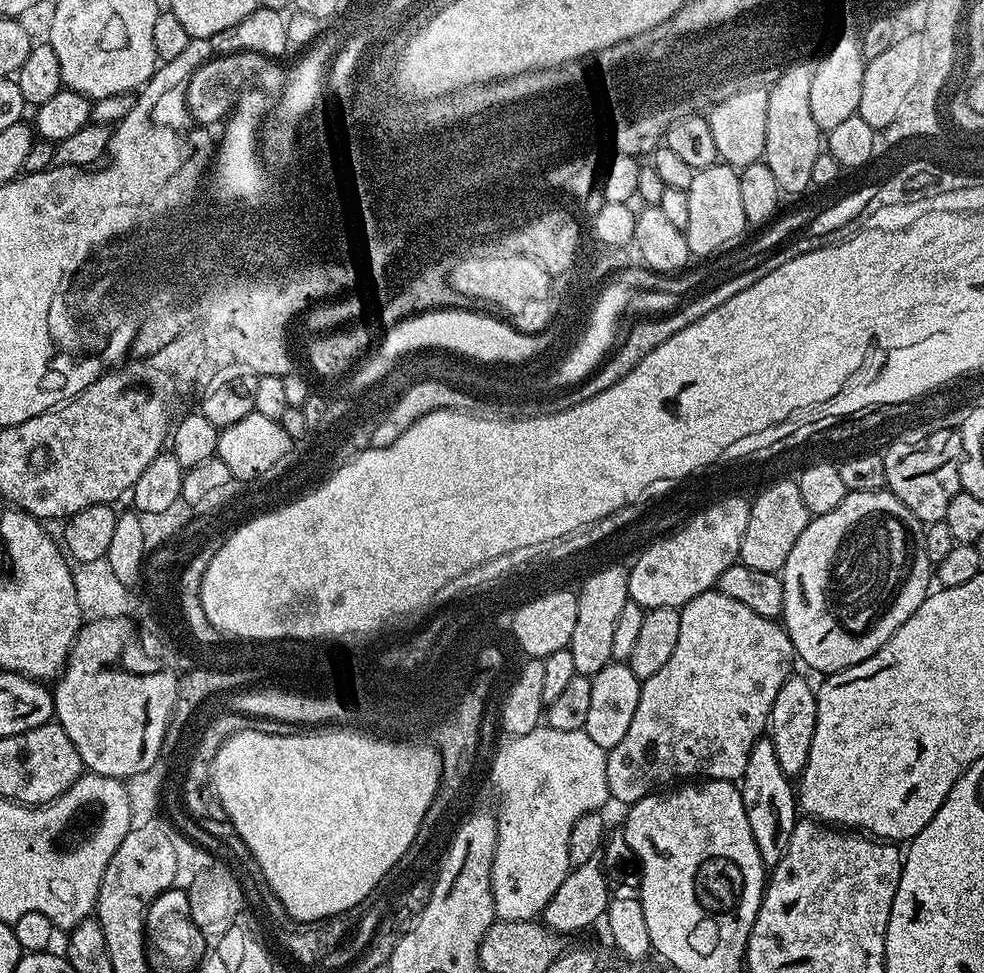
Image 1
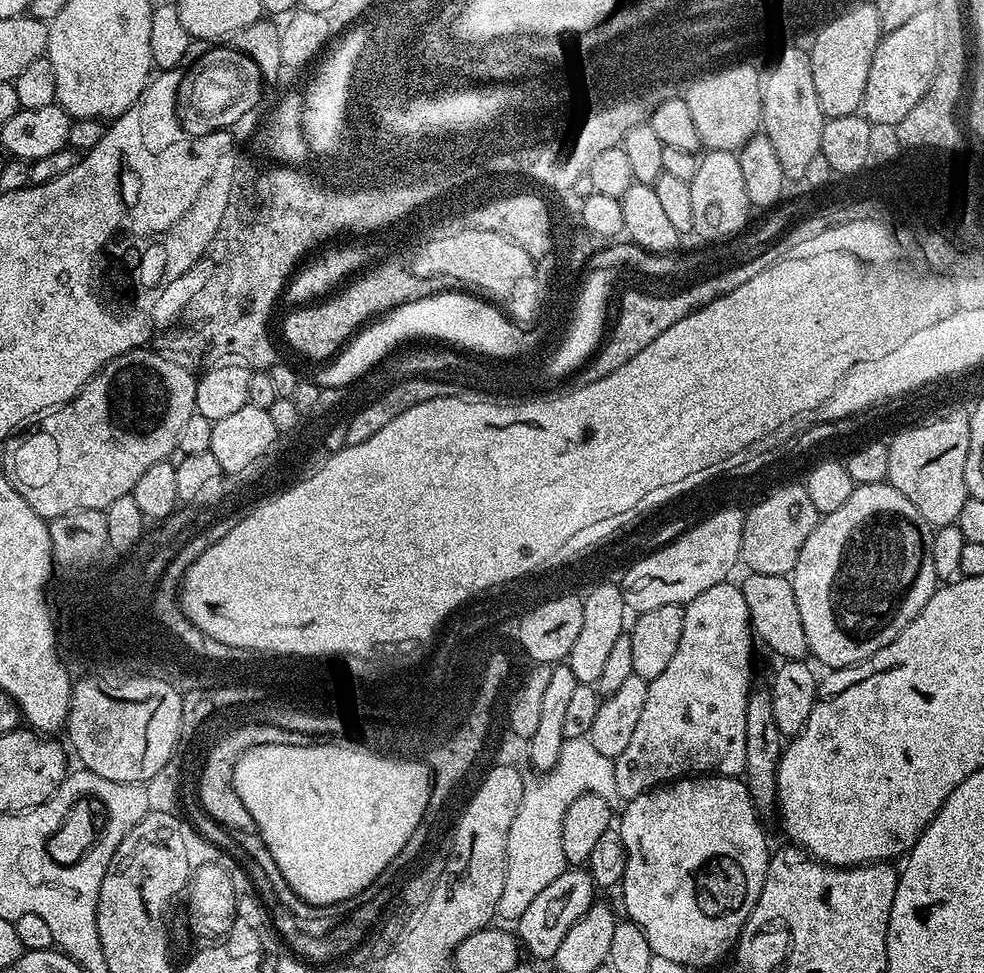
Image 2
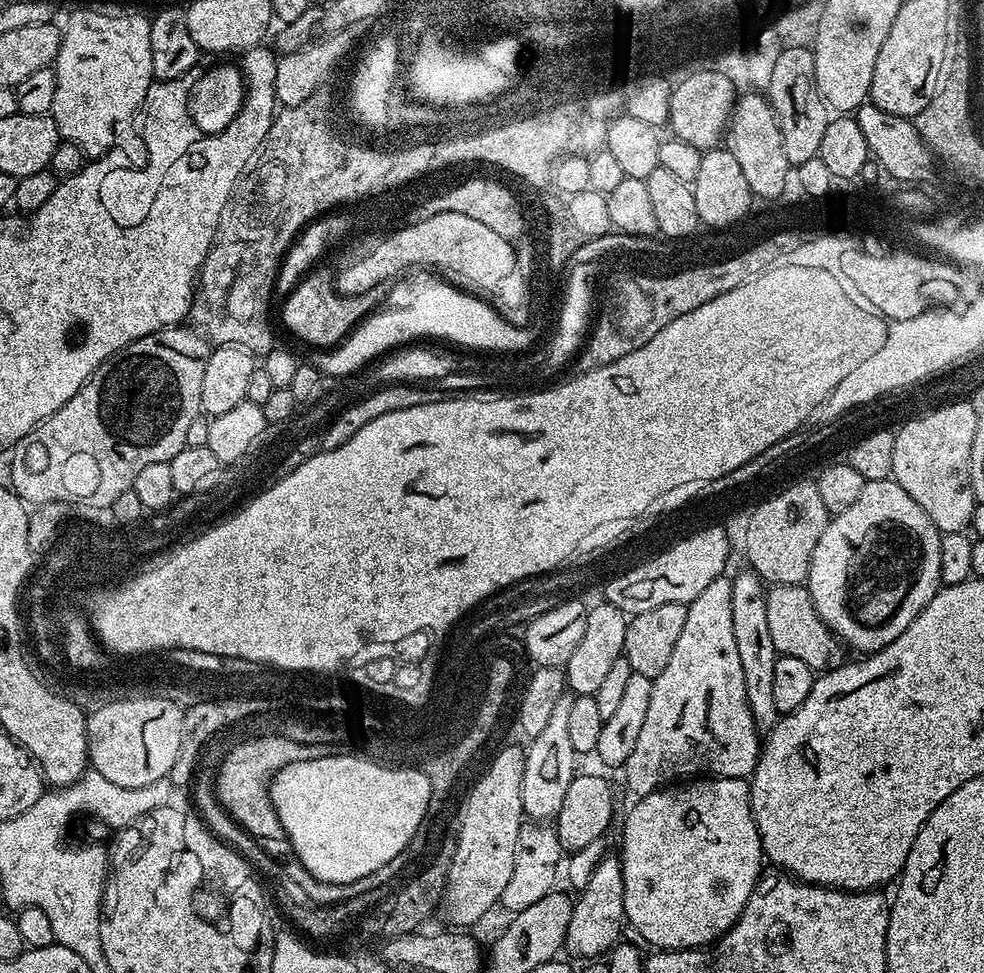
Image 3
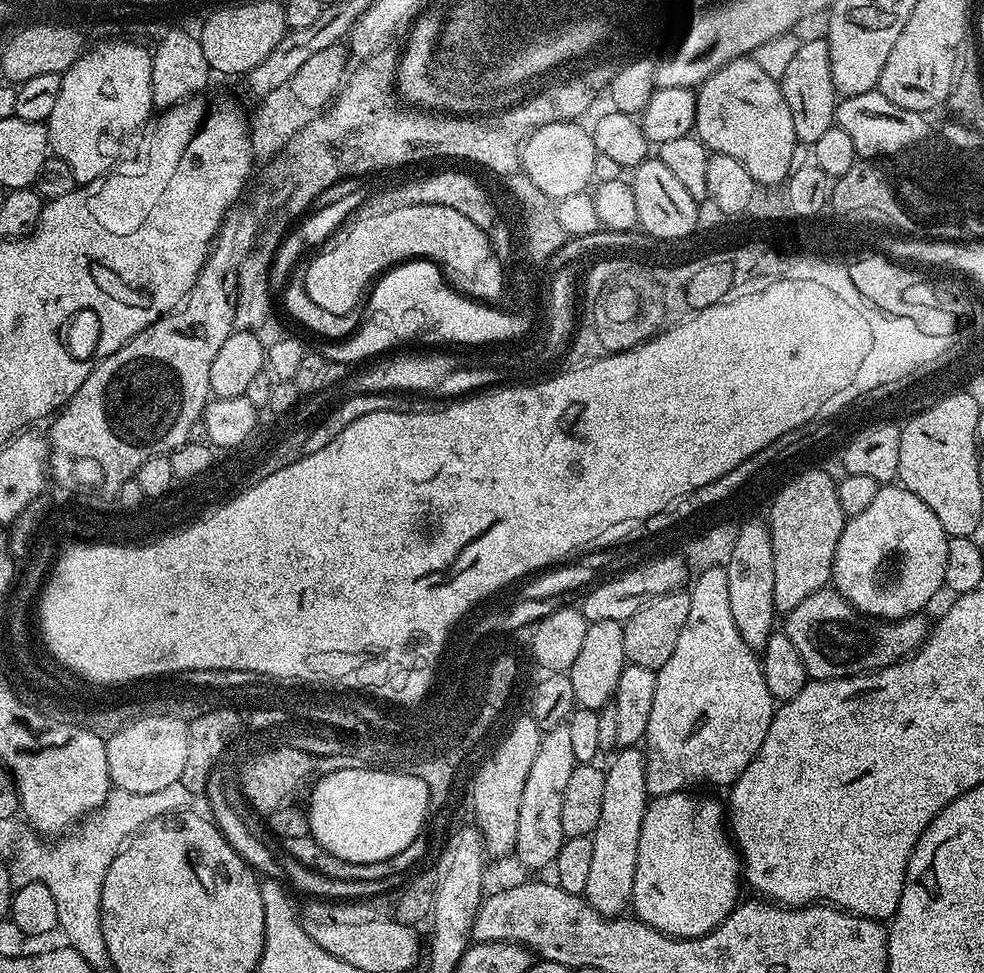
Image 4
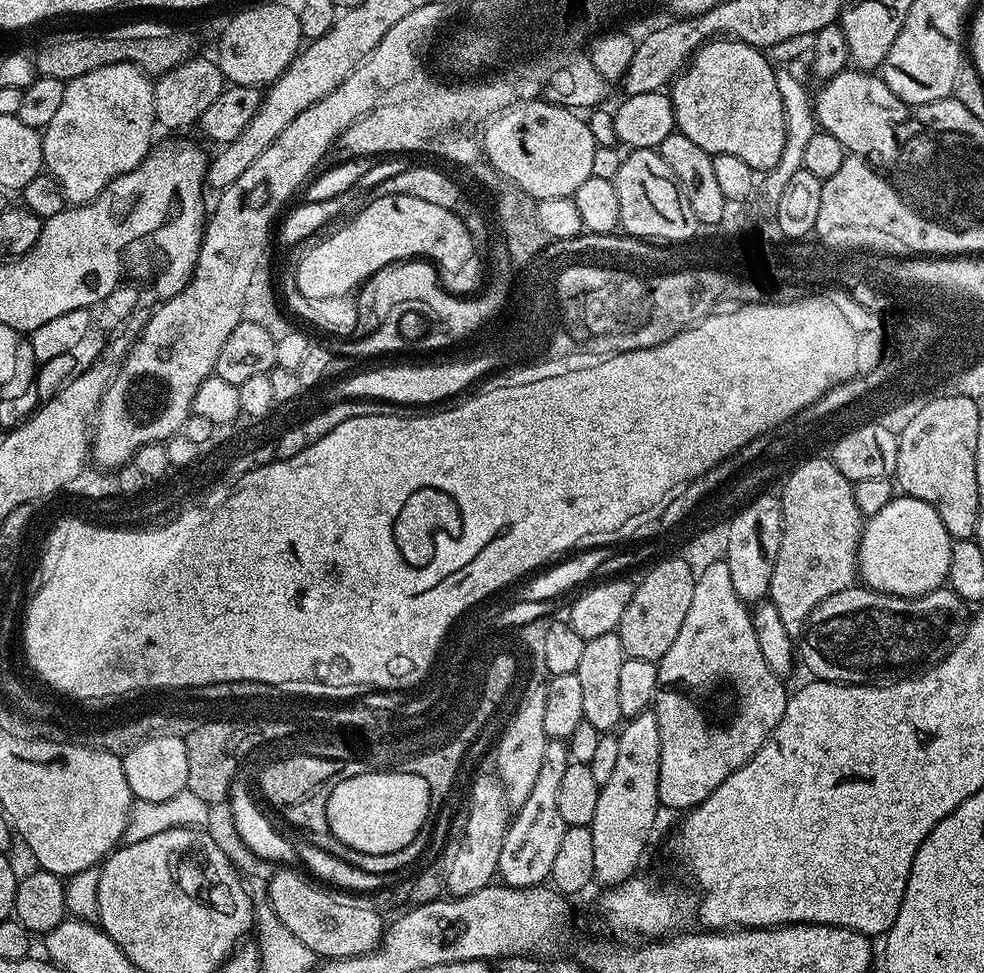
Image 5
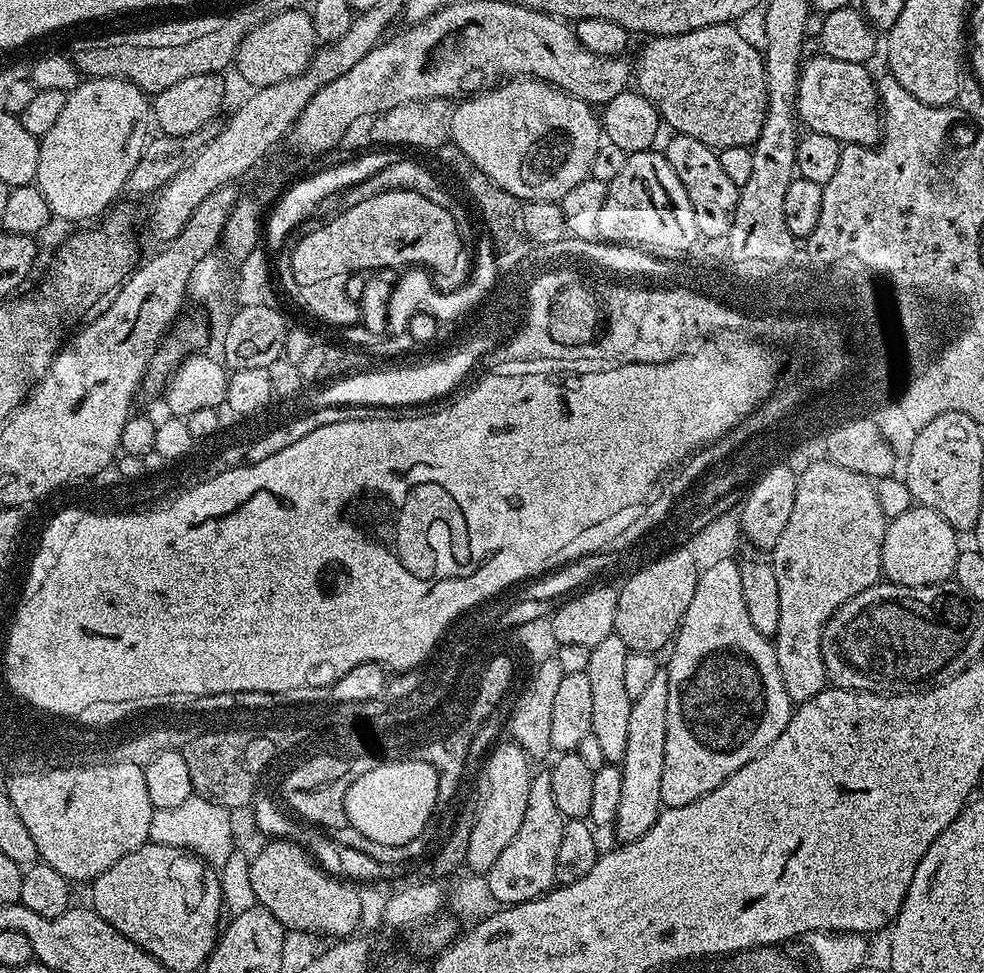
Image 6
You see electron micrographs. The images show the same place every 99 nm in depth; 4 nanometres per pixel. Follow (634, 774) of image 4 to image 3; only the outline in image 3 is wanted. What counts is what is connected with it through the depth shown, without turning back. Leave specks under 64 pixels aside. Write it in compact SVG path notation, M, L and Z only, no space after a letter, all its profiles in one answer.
M608 854L605 855L602 862L598 862L594 874L590 876L590 882L586 882L586 886L579 889L578 895L575 897L570 914L570 926L566 930L566 938L564 939L564 948L566 952L569 952L569 954L567 953L569 957L603 957L605 953L616 947L621 939L620 931L623 928L626 928L624 918L624 865L619 855Z

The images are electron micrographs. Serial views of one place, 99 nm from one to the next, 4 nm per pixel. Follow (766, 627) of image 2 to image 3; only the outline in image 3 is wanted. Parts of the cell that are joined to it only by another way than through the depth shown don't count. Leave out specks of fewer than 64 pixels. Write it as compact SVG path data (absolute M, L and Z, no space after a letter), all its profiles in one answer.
M804 584L771 585L766 591L766 618L770 638L779 655L806 662L816 674L823 674L829 668L838 668L845 663L845 645L820 621L818 610L814 610L812 599Z

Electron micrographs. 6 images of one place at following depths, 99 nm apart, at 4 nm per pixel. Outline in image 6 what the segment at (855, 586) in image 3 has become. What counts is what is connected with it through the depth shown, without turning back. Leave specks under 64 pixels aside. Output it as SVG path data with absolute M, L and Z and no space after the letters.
M913 506L902 514L888 520L888 529L884 532L882 542L881 573L891 583L924 588L928 584L943 584L952 576L958 545L956 529L929 508Z

